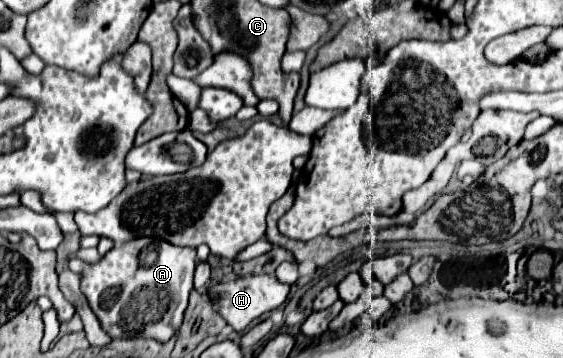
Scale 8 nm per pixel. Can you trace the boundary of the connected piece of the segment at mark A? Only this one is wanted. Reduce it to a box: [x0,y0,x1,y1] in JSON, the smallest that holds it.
[69,238,195,342]

